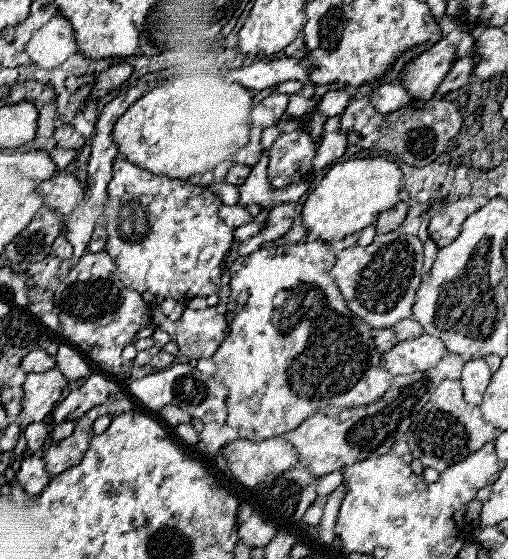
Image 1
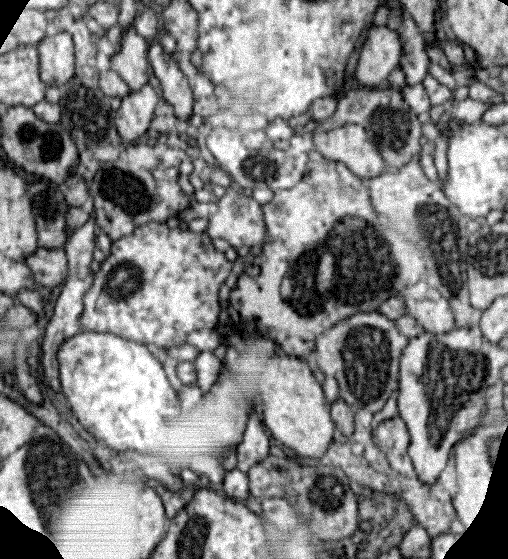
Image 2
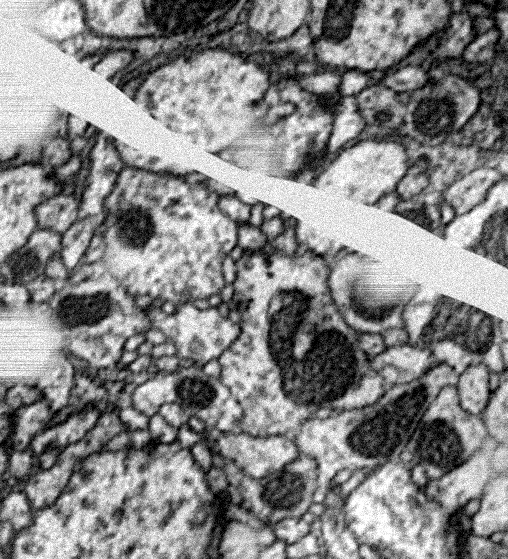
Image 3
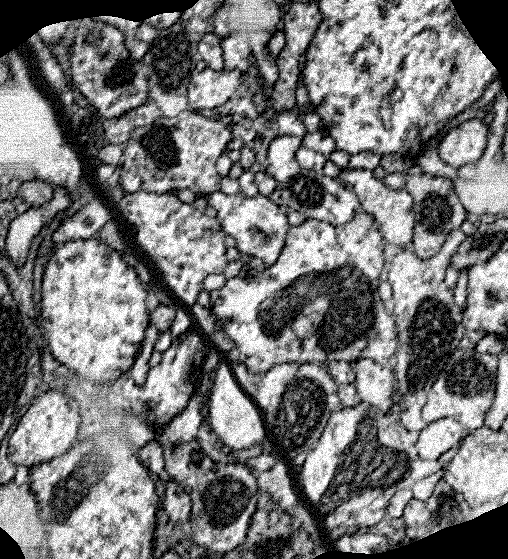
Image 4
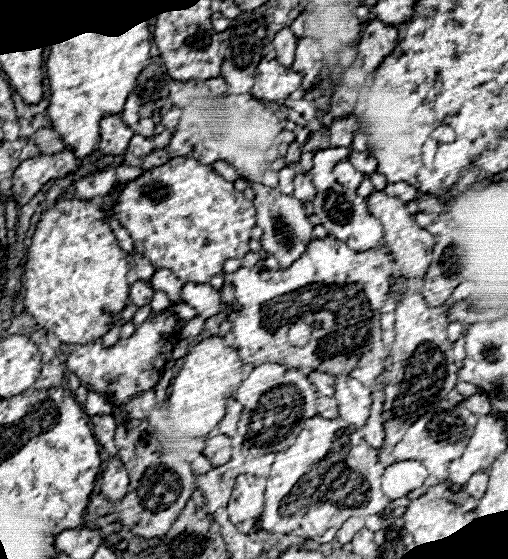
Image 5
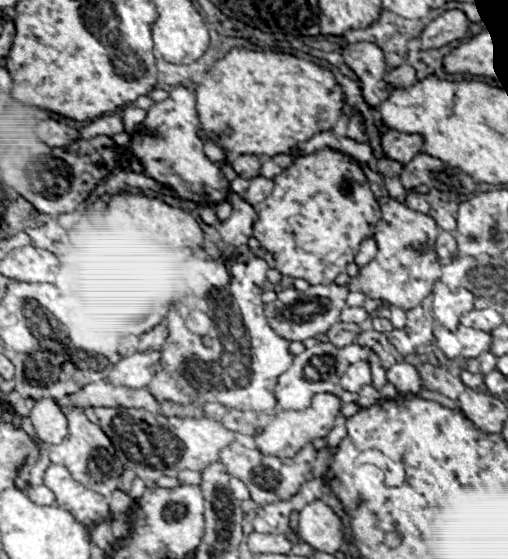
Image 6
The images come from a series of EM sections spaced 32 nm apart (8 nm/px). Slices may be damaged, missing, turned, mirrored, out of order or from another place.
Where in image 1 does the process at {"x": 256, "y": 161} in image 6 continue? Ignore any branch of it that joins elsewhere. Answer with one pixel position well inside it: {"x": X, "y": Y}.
{"x": 236, "y": 176}

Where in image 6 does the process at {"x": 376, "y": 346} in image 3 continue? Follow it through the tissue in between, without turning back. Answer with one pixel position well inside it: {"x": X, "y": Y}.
{"x": 153, "y": 340}

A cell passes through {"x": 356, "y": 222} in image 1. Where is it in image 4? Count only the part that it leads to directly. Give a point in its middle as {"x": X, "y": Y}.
{"x": 241, "y": 411}

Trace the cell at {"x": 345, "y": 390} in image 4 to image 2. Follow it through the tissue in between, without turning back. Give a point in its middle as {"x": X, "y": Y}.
{"x": 410, "y": 327}

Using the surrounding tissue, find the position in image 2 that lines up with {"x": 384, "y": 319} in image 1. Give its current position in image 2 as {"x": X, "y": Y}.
{"x": 388, "y": 325}

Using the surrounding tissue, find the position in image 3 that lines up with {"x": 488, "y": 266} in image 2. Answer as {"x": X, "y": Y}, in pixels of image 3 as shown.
{"x": 437, "y": 430}

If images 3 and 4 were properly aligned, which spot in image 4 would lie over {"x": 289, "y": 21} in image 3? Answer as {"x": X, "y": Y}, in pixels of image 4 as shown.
{"x": 67, "y": 428}

